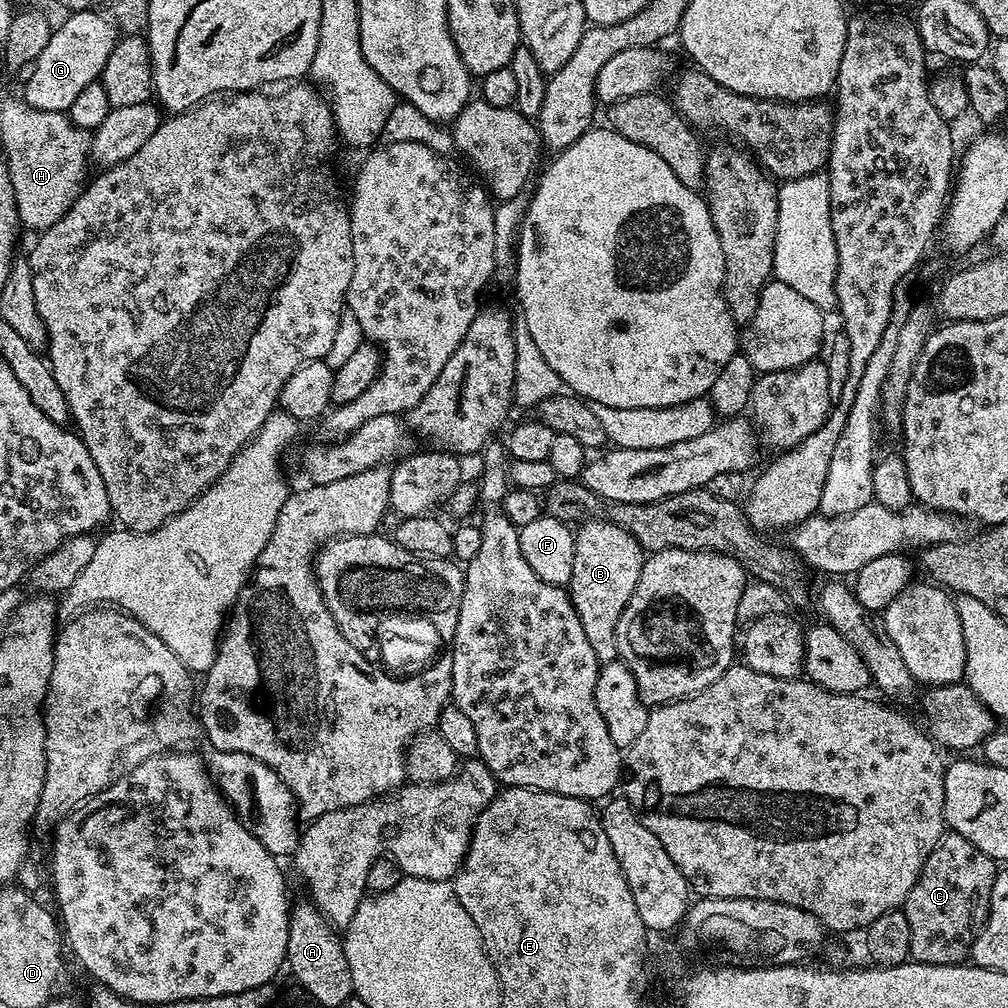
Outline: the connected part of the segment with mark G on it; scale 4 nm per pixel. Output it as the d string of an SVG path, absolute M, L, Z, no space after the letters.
M72 12L65 16L68 17L58 24L50 42L46 42L42 54L32 63L33 76L22 84L24 103L53 114L67 113L78 94L89 84L99 81L106 58L110 58L110 50L114 50L118 39L115 23L99 12Z

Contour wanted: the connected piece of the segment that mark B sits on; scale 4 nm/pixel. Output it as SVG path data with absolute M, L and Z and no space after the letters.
M589 518L575 529L574 570L566 591L572 598L582 631L594 648L596 659L607 662L617 659L618 618L622 618L622 610L626 610L634 586L638 586L638 574L642 574L646 553L625 528L610 523L607 518L596 519Z

